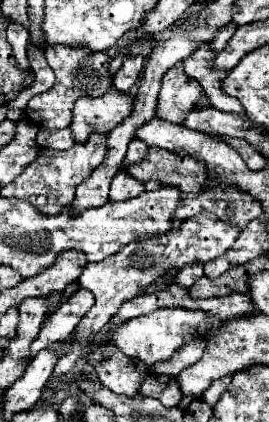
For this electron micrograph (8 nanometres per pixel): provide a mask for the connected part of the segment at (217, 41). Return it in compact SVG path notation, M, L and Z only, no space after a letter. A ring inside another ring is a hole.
M228 23L226 27L222 27L222 29L218 29L218 33L212 37L212 41L210 41L210 49L216 53L216 51L222 51L224 47L226 47L226 43L228 43L228 39L234 35L234 31L236 31L236 23Z

